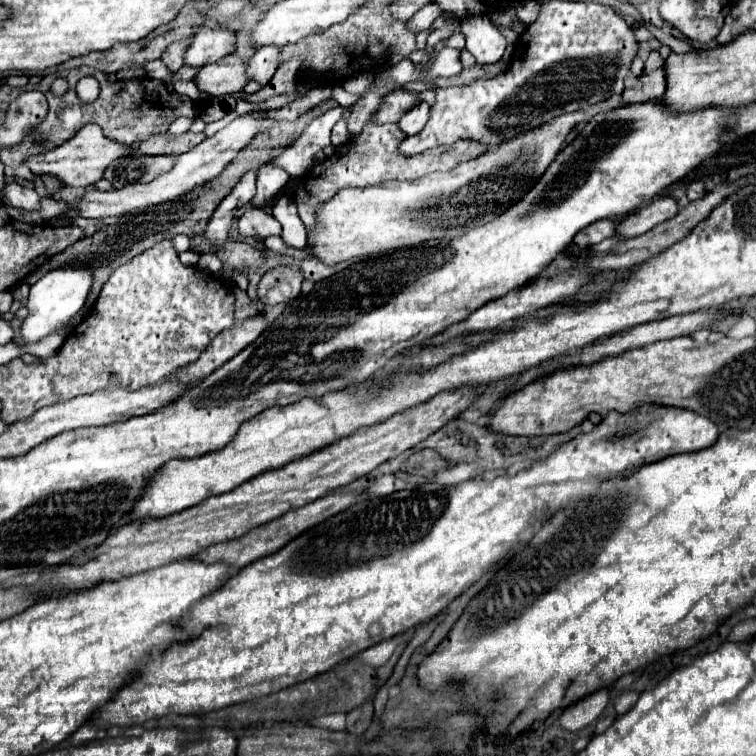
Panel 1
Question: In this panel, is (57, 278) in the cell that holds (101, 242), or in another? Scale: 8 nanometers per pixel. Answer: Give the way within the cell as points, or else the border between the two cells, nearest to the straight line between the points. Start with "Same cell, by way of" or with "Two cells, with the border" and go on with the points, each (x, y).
Two cells, with the border (52, 269), (64, 266), (65, 264), (82, 264), (93, 268), (93, 287), (83, 308)

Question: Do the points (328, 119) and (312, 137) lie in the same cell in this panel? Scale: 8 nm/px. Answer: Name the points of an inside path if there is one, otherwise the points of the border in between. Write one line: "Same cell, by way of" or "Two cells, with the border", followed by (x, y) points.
Same cell, by way of (322, 133)

